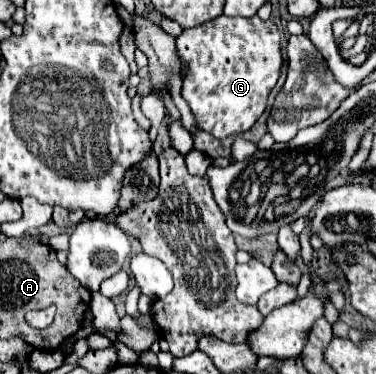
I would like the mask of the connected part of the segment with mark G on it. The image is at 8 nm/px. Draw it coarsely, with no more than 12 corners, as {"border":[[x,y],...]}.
{"border":[[219,16],[183,30],[183,98],[219,140],[263,114],[277,26]]}

